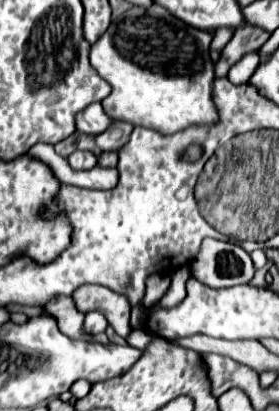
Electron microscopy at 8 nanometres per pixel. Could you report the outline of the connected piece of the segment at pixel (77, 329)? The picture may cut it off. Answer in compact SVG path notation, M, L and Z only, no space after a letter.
M59 294L59 298L51 298L51 302L47 302L45 306L47 312L51 312L57 318L59 330L63 334L67 334L73 340L85 340L85 342L99 342L99 344L109 344L105 334L97 334L95 338L91 338L91 334L83 334L83 314L75 308L73 300Z

